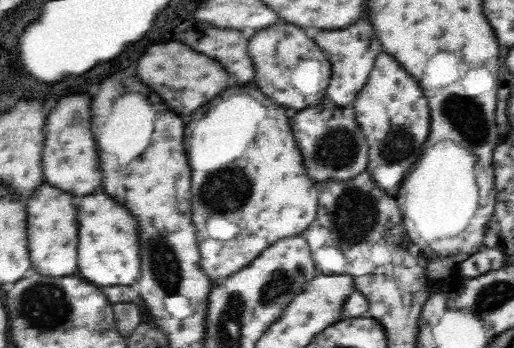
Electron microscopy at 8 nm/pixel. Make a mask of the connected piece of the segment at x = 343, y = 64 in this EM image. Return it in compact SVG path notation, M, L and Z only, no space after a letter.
M360 19L352 27L344 27L340 31L320 31L320 33L314 31L313 35L316 35L315 42L326 51L332 65L332 77L325 93L326 97L338 106L352 105L356 96L364 89L372 67L374 67L374 61L376 61L378 53L382 51L380 41L378 39L376 39L376 43L372 41L374 39L372 25L364 19Z

